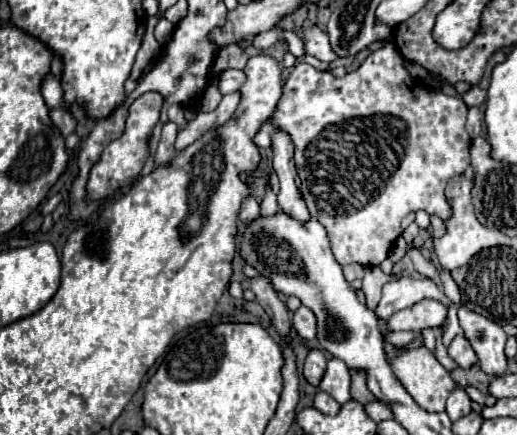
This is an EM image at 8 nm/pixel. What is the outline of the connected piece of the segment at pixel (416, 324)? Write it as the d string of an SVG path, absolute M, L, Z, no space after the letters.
M423 299L409 309L393 313L387 321L387 327L391 331L415 331L443 325L445 317L447 317L447 307L441 301Z

